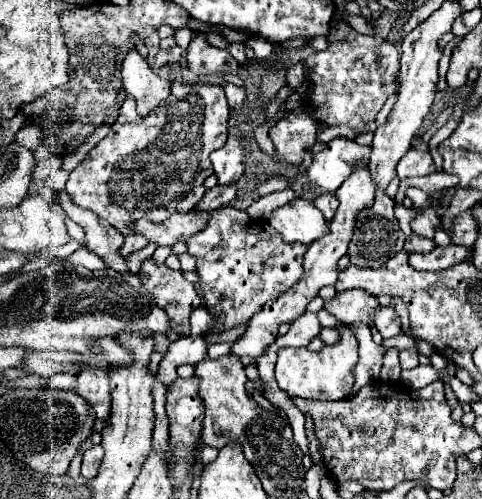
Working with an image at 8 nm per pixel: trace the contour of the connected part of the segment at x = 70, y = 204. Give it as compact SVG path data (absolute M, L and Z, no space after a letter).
M40 186L38 194L44 200L54 202L60 208L64 208L68 218L84 228L88 250L98 254L106 262L108 268L114 268L114 270L120 270L120 272L128 272L124 256L118 254L118 248L124 244L124 236L112 224L104 222L100 216L92 214L90 210L84 210L78 204L74 204L74 200L70 198L70 194L66 194L66 190L56 192L56 190L48 188L48 186Z

